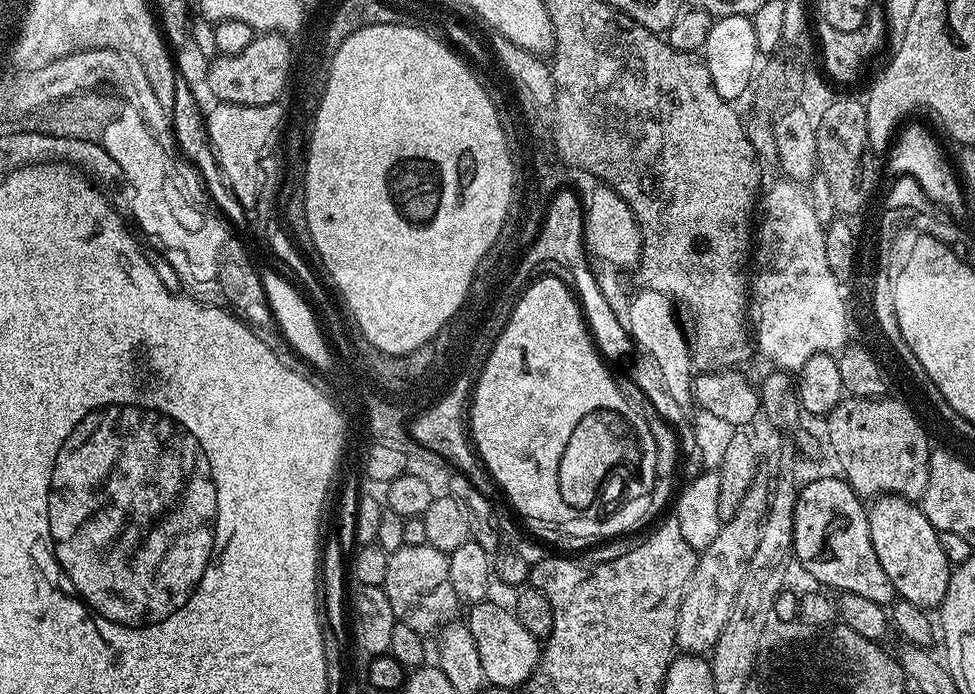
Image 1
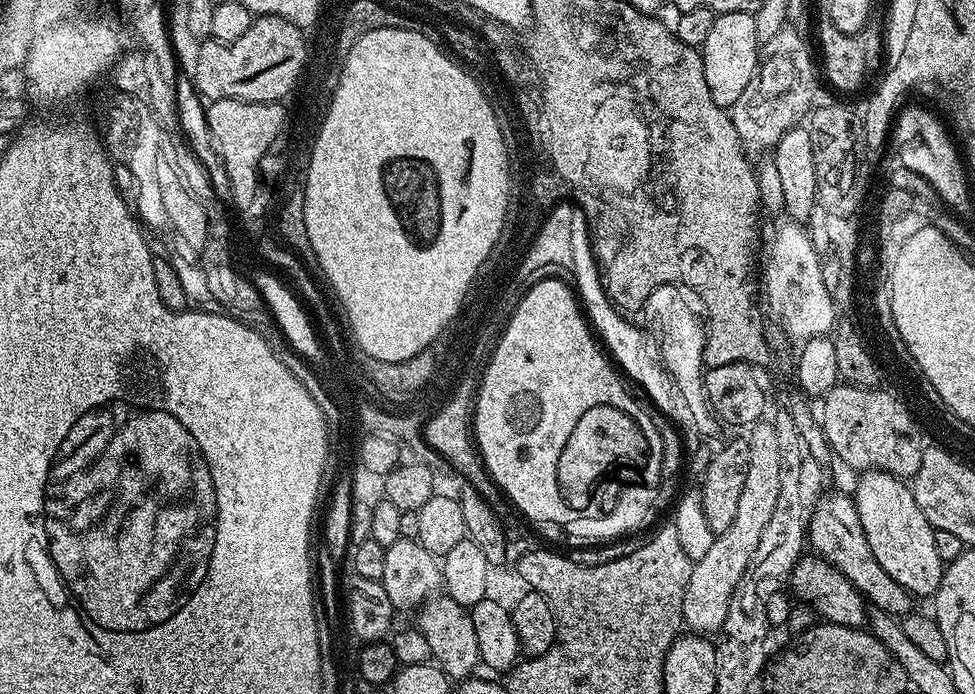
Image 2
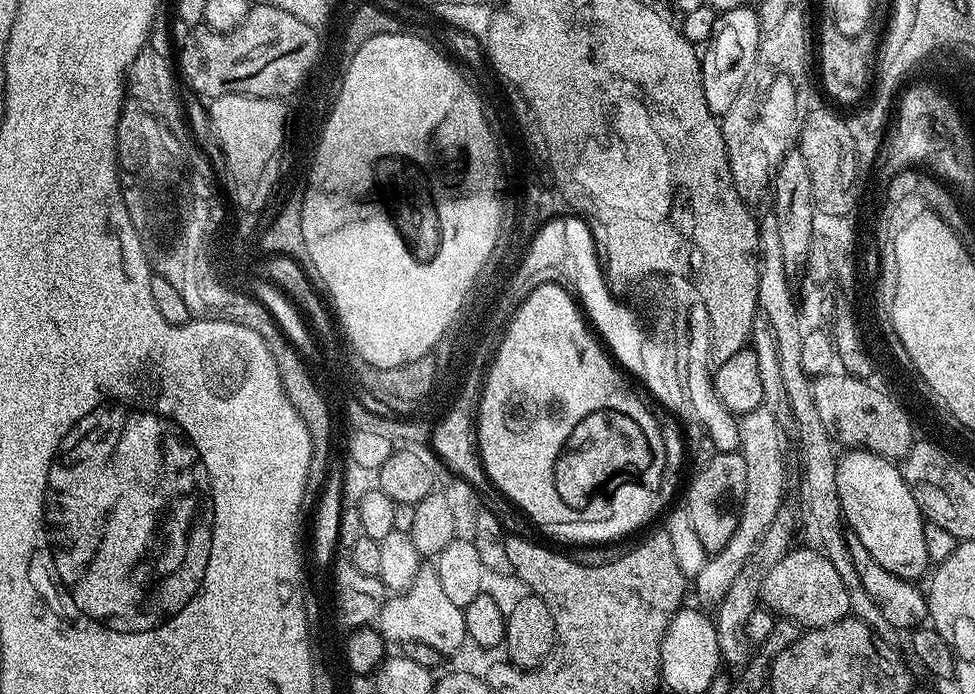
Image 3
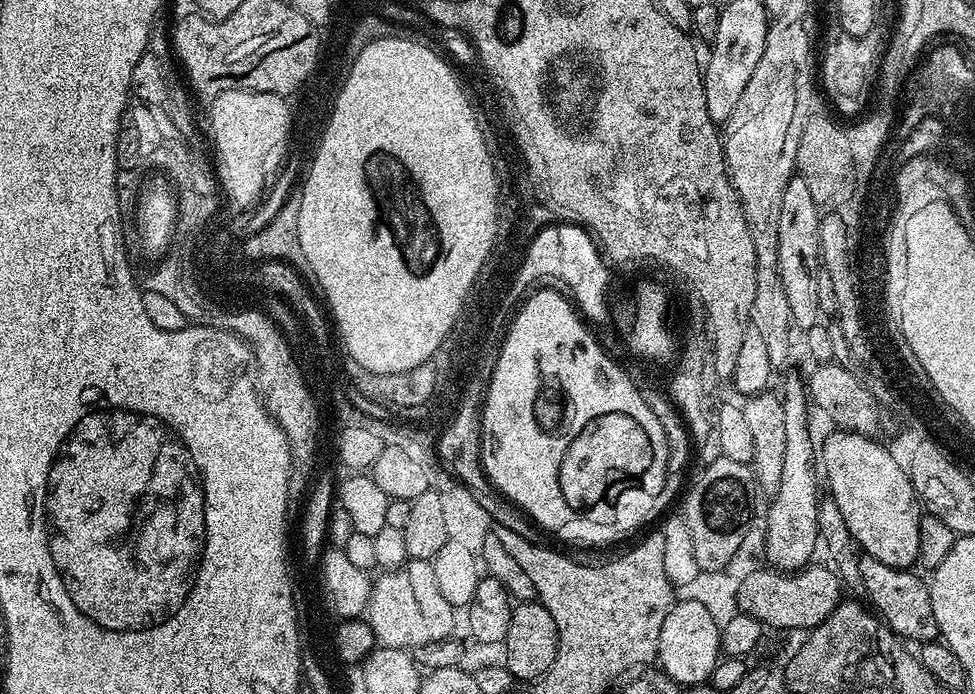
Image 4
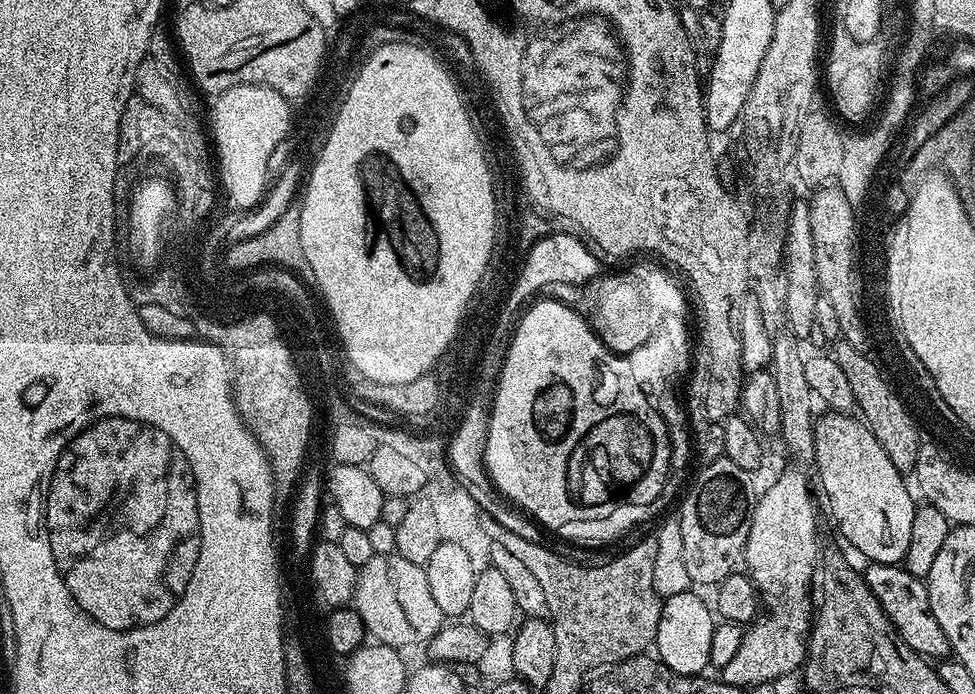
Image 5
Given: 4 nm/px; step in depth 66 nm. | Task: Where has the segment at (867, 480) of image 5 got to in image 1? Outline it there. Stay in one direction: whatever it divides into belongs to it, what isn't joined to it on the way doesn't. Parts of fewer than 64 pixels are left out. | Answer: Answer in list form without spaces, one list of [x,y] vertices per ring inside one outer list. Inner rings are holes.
[[[884,494],[871,501],[868,521],[874,554],[878,554],[882,570],[886,570],[890,582],[894,582],[897,597],[925,610],[939,609],[950,586],[953,565],[949,564],[946,554],[942,554],[940,533],[926,518],[923,507],[903,496]]]

